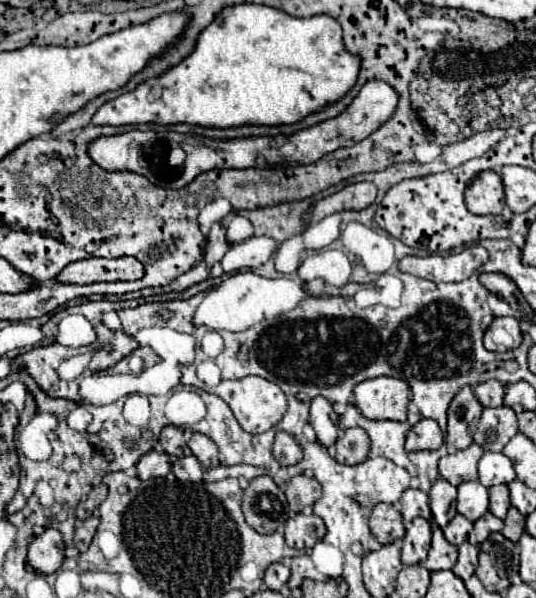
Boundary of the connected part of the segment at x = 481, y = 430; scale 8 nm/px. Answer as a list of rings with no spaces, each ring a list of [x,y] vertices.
[[[510,407],[482,411],[482,417],[476,425],[474,443],[484,451],[502,451],[504,445],[518,433],[518,419]]]

